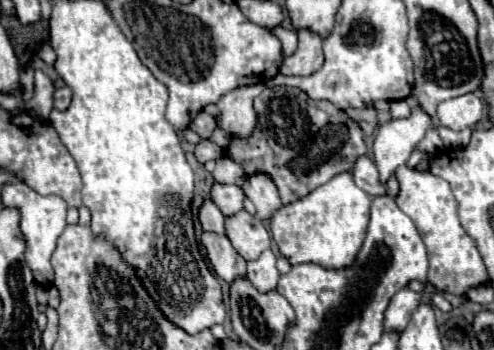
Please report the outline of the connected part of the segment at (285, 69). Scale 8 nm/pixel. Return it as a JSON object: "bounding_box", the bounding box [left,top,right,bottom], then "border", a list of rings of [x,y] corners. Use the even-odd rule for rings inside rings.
{"bounding_box":[279,28,323,76],"border":[[[309,28],[297,30],[299,48],[295,54],[285,56],[279,72],[285,76],[311,76],[323,64],[321,52],[321,36],[311,32]]]}

